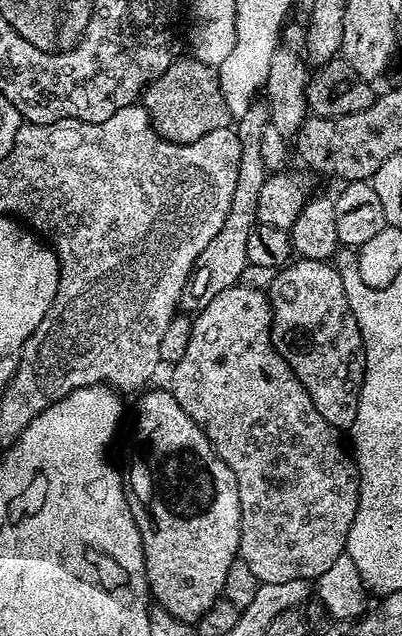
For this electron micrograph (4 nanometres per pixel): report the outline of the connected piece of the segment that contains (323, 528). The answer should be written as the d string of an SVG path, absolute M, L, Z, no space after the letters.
M245 285L224 289L224 293L219 293L217 297L212 297L212 301L208 301L206 308L193 316L190 324L190 336L188 337L188 349L184 349L184 357L180 357L180 361L173 364L171 371L174 372L170 375L168 389L174 394L176 401L180 401L180 409L184 409L184 413L188 413L188 417L192 417L192 421L196 421L196 425L200 425L200 429L206 434L208 441L214 447L214 452L224 461L224 465L228 465L228 469L232 469L232 473L236 473L236 485L240 489L240 509L242 510L242 536L238 546L238 555L248 565L248 569L252 569L252 573L256 573L259 583L275 583L276 581L292 581L293 579L317 581L331 567L332 561L336 561L336 557L343 555L346 550L348 529L356 517L356 509L358 508L358 464L355 463L354 456L348 450L344 439L344 444L342 444L342 439L338 436L341 435L339 428L328 425L328 421L324 421L324 417L320 417L320 409L316 409L316 405L312 405L312 397L308 397L308 389L304 389L304 385L300 385L300 381L296 377L296 373L292 373L288 361L284 361L284 357L280 357L280 353L276 353L274 342L270 340L270 327L273 323L274 315L270 311L270 300L265 290L257 291L256 288L245 287Z

